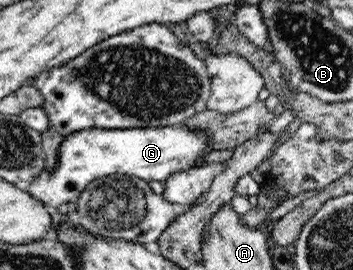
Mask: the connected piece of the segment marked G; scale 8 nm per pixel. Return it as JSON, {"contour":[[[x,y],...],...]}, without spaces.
{"contour":[[[147,127],[147,128],[130,128],[130,129],[101,129],[90,128],[82,131],[75,131],[61,141],[58,148],[58,163],[50,169],[43,167],[41,174],[38,174],[27,187],[22,187],[26,193],[43,202],[45,207],[58,208],[63,203],[69,204],[73,199],[77,199],[83,195],[83,191],[89,183],[93,183],[95,179],[102,179],[105,176],[113,176],[119,174],[121,176],[133,175],[143,179],[145,182],[166,181],[174,172],[182,171],[181,169],[189,169],[189,167],[197,167],[196,160],[199,160],[205,153],[210,152],[208,138],[201,131],[194,131],[187,127]]]}

